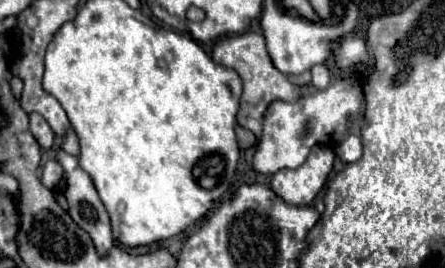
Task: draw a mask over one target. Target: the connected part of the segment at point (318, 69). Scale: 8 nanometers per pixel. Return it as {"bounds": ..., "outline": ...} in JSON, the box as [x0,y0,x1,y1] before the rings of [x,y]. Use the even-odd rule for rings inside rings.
{"bounds":[310,65,330,89],"outline":[[[314,65],[310,69],[310,73],[312,73],[312,85],[316,89],[326,89],[328,87],[328,83],[330,83],[330,71],[328,71],[326,65]]]}

